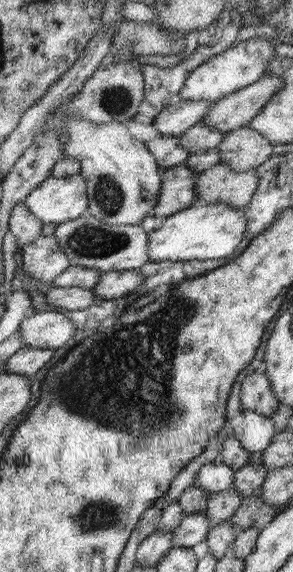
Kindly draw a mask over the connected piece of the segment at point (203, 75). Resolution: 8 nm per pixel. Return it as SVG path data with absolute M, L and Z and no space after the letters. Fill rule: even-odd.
M265 37L237 42L192 70L183 88L179 90L178 100L205 100L211 103L220 101L229 94L258 82L267 73L269 61L275 56L274 45Z

